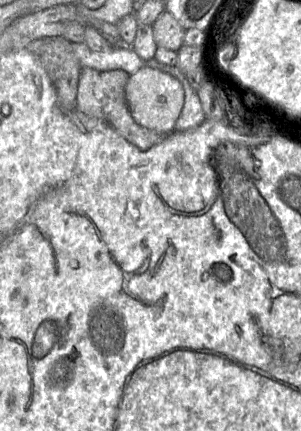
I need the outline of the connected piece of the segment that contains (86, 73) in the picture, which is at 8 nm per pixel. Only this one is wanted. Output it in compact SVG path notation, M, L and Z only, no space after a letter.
M81 68L76 110L87 116L104 121L129 143L142 151L146 151L158 144L164 135L168 134L158 134L134 121L125 97L125 88L129 77L130 75L127 72L120 69L98 71L91 68Z

